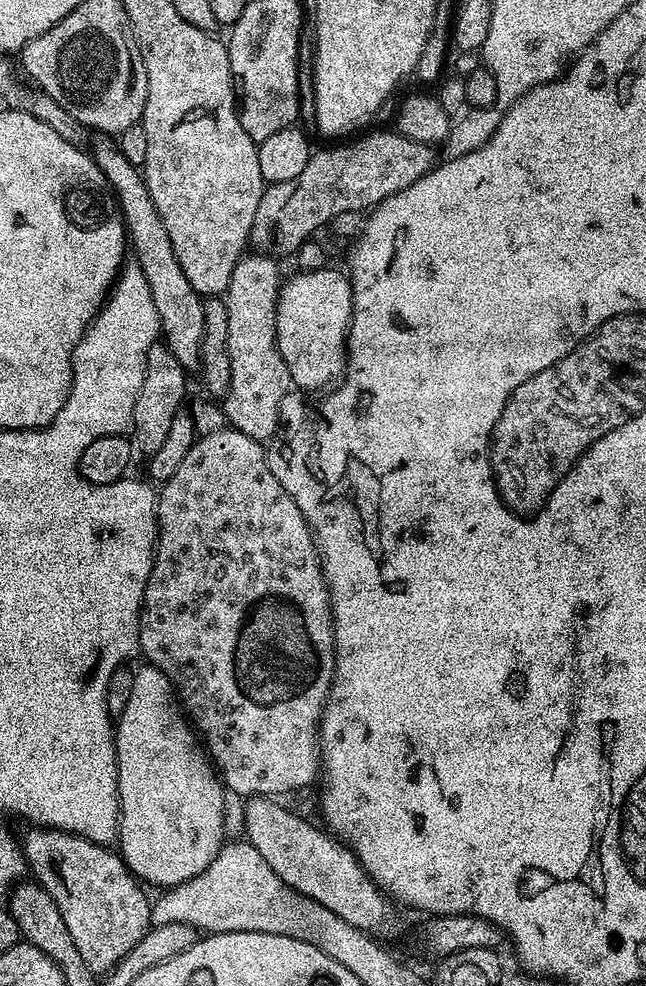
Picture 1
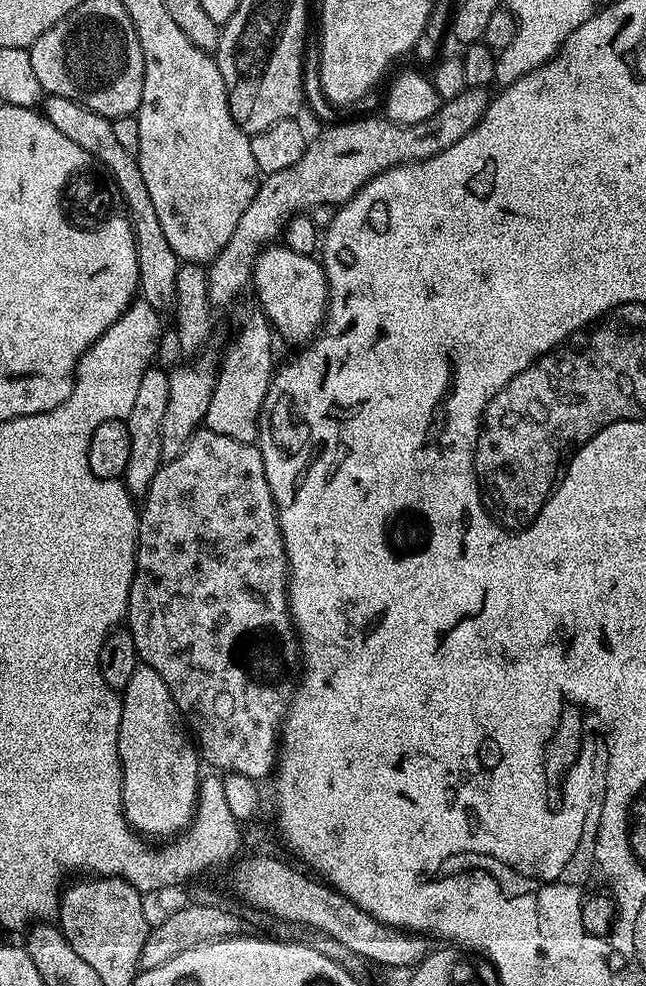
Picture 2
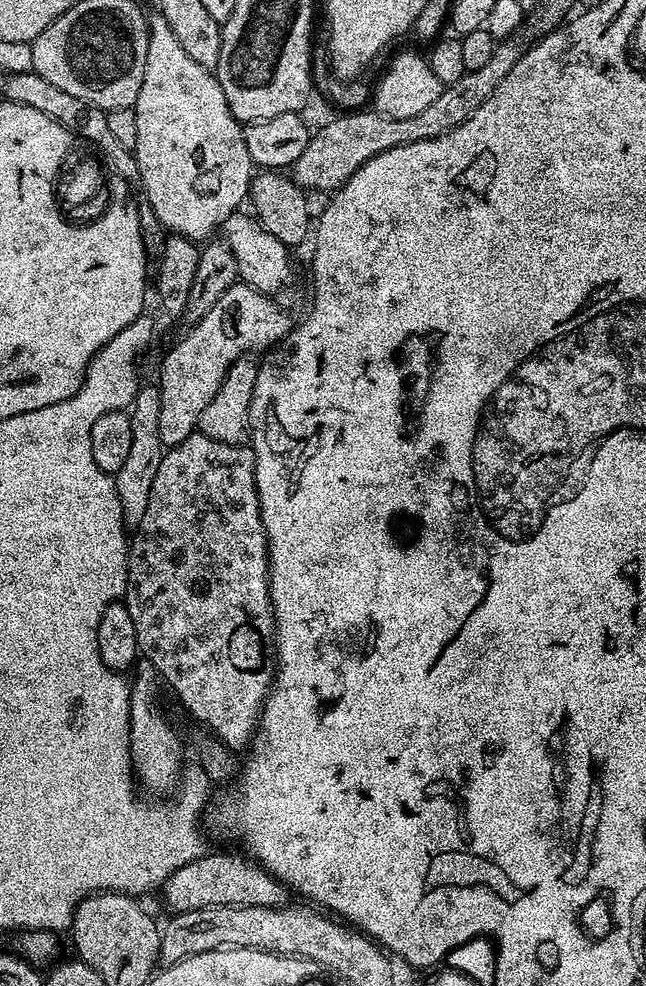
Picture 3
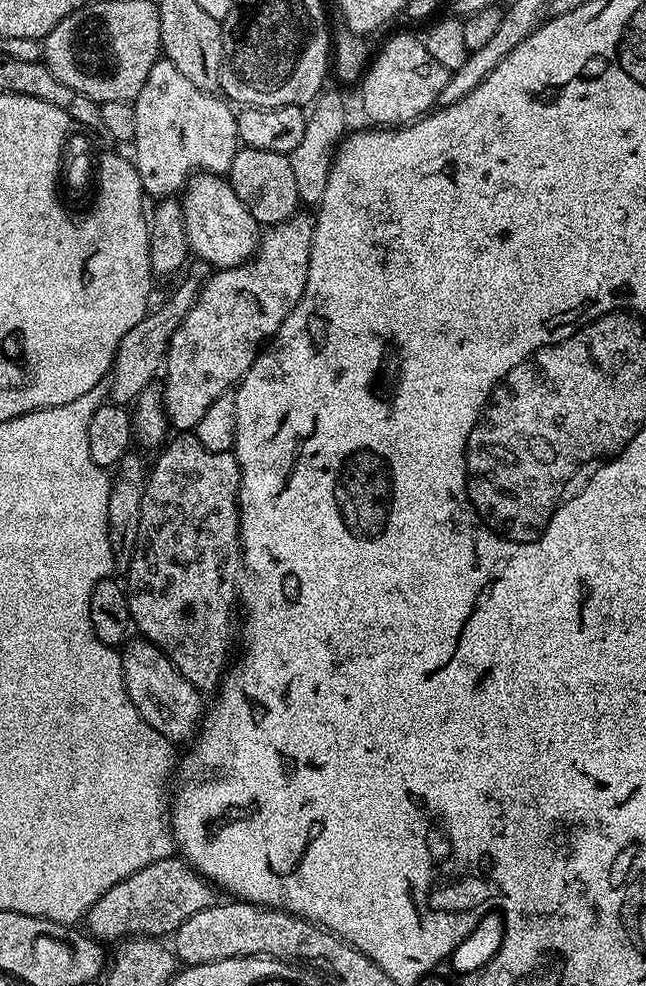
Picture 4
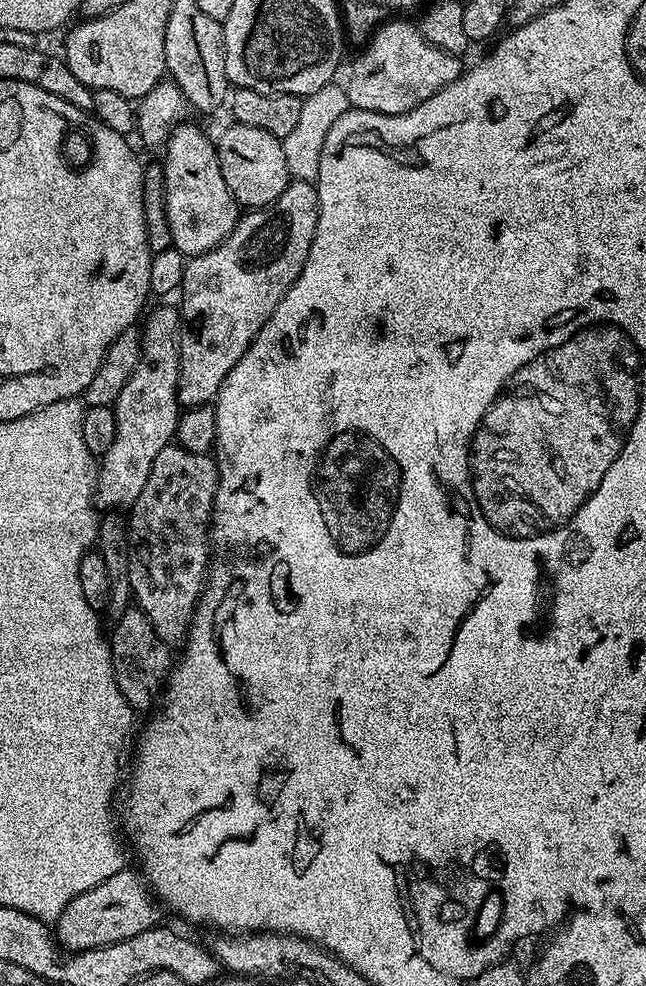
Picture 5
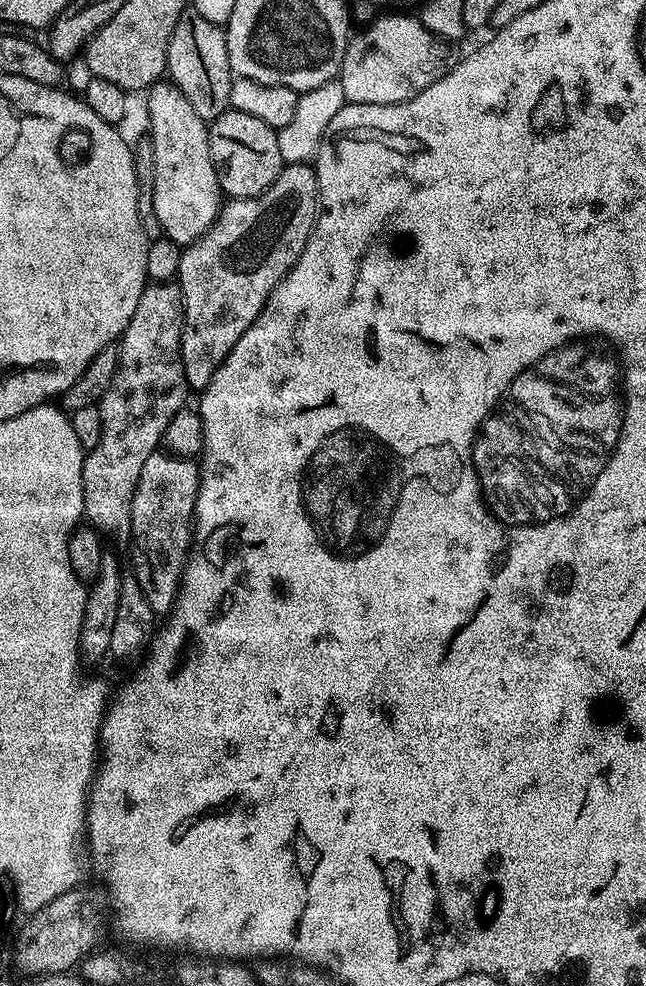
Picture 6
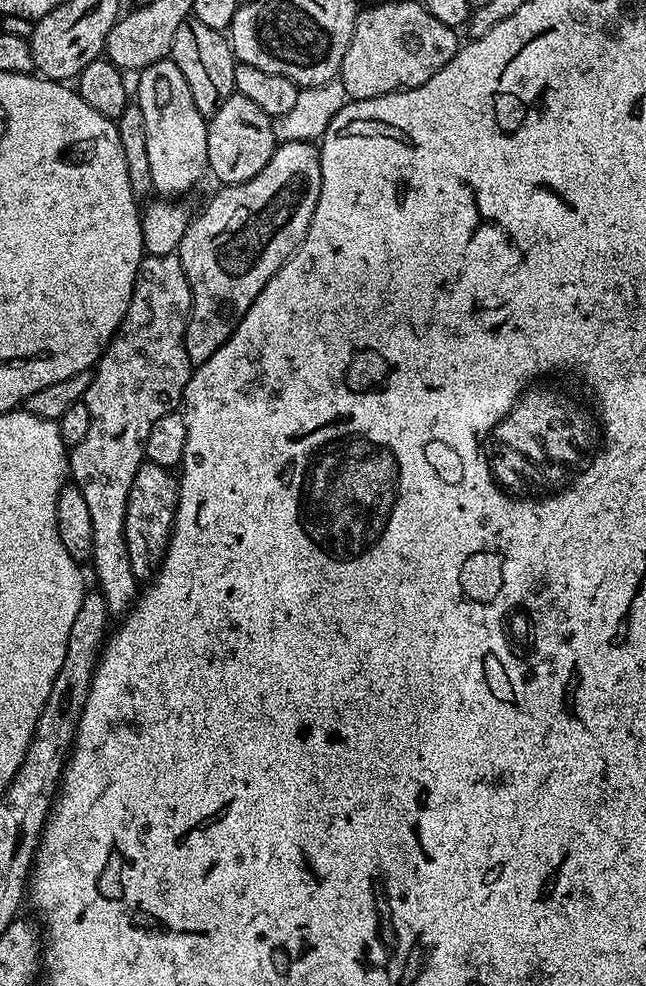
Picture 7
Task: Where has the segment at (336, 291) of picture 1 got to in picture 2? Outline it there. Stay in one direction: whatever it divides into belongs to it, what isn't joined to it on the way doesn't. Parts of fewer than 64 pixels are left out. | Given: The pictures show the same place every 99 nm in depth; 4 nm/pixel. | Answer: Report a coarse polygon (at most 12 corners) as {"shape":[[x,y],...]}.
{"shape":[[276,242],[252,263],[251,291],[275,335],[303,346],[328,313],[315,255]]}

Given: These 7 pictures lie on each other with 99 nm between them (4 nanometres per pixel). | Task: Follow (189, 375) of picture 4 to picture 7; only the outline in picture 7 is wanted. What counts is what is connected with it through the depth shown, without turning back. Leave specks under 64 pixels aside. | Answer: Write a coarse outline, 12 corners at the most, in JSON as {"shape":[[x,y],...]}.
{"shape":[[277,143],[178,249],[193,365],[234,334],[302,246],[319,147]]}

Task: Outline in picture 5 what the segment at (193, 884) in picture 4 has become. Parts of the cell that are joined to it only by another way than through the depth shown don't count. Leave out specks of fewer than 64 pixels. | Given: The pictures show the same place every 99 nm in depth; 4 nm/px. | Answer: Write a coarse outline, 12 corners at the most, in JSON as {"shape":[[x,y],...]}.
{"shape":[[139,871],[78,894],[54,921],[61,948],[81,952],[161,923]]}

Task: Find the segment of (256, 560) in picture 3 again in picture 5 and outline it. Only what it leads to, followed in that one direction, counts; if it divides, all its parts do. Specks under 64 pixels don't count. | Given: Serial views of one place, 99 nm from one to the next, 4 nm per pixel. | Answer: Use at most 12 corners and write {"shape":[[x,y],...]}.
{"shape":[[173,442],[128,522],[128,587],[162,643],[210,571],[220,470]]}

